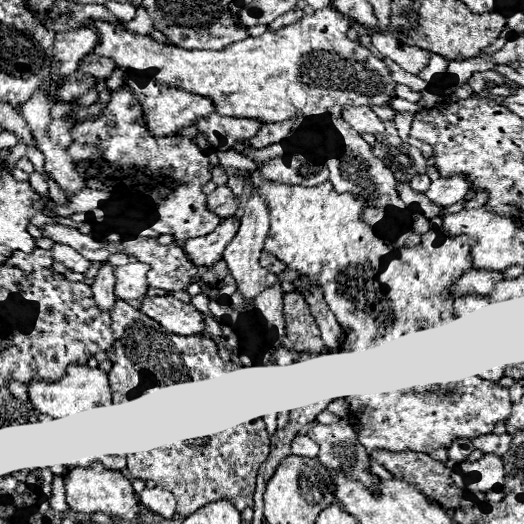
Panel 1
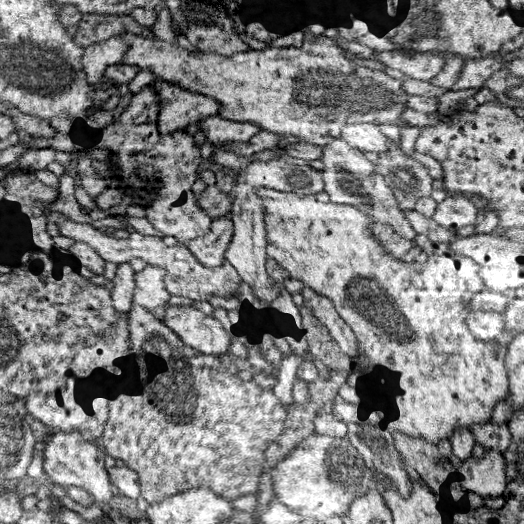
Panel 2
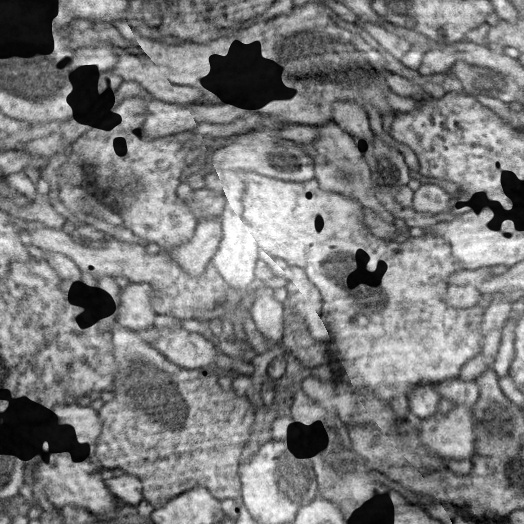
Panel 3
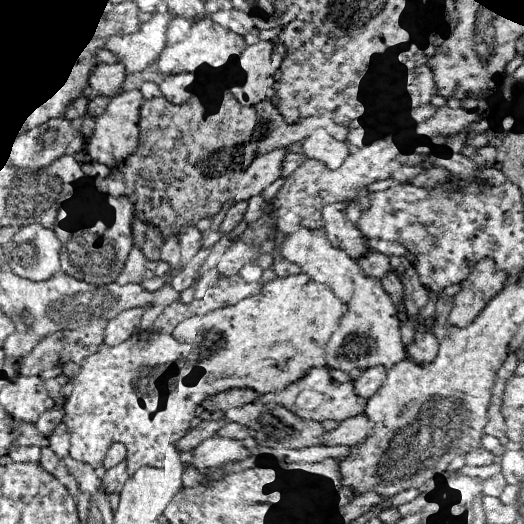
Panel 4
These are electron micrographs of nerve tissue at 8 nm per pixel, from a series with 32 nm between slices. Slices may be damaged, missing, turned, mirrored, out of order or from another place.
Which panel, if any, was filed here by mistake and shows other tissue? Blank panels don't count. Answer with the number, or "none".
none

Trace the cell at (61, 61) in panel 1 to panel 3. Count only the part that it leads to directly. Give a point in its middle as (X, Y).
(88, 59)

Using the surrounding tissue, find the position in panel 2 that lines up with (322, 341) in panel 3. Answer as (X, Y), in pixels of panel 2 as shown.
(350, 354)

